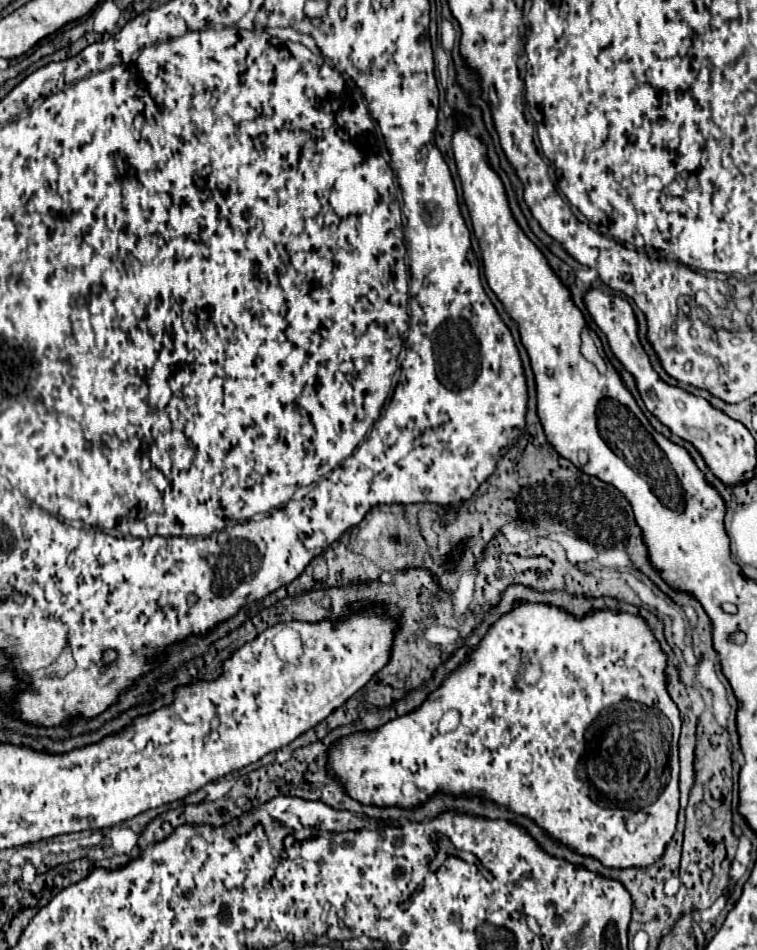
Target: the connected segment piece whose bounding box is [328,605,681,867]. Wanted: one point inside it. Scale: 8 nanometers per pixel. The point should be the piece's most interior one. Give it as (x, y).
(520, 736)

